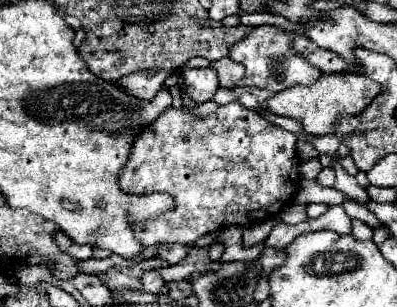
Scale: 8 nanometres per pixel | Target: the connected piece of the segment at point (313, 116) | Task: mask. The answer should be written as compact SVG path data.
M321 72L317 82L311 86L291 86L291 88L285 88L285 90L273 94L271 98L267 98L267 108L273 114L289 116L289 118L301 122L305 132L319 136L319 134L331 134L333 124L341 114L361 112L379 92L381 92L381 86L365 74L355 74L355 72L327 74L327 72Z

